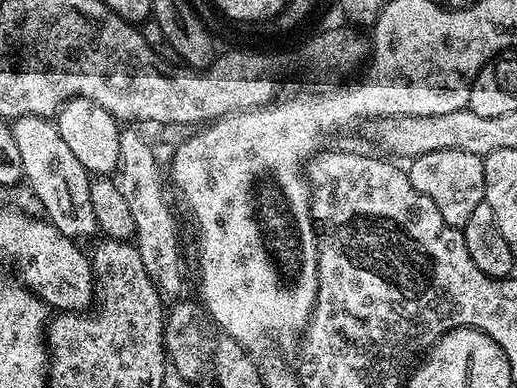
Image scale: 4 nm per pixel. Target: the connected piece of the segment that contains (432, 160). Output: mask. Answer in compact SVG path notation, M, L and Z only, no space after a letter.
M432 150L432 154L420 154L409 161L408 175L412 186L416 186L424 198L432 198L444 222L462 229L472 210L476 210L476 206L480 206L486 198L482 162L483 157L468 154L464 150Z

